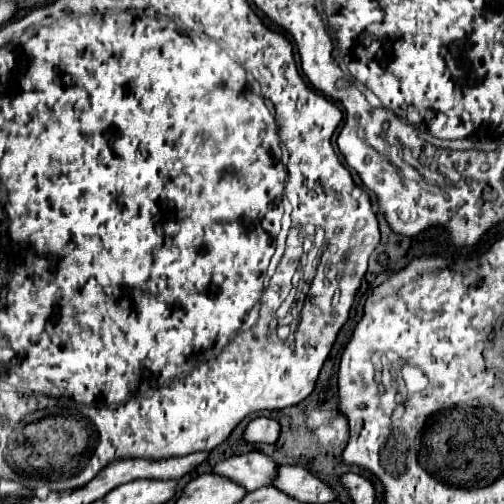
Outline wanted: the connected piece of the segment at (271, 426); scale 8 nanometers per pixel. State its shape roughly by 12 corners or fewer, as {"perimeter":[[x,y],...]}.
{"perimeter":[[251,420],[243,430],[249,444],[275,444],[277,420]]}

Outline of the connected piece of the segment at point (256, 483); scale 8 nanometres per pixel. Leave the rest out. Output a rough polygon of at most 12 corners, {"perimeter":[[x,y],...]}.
{"perimeter":[[261,452],[217,462],[211,472],[257,490],[277,466]]}

